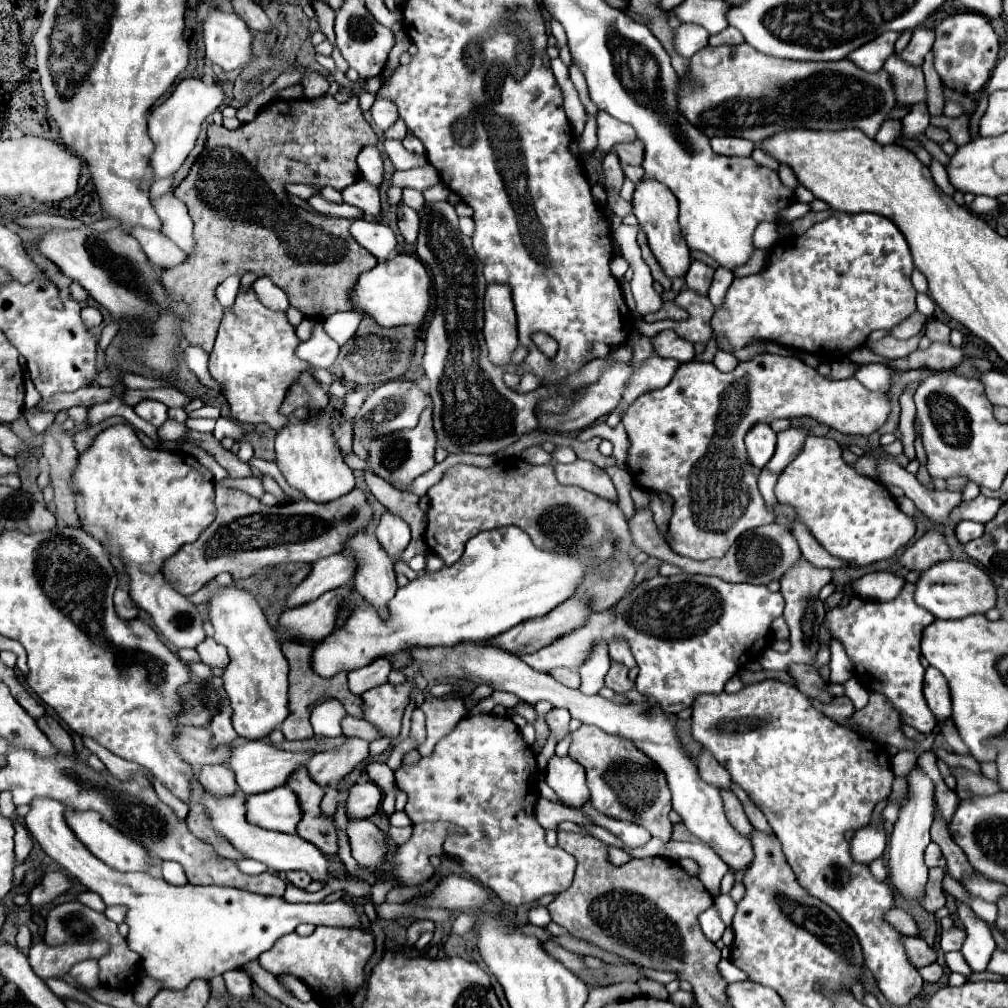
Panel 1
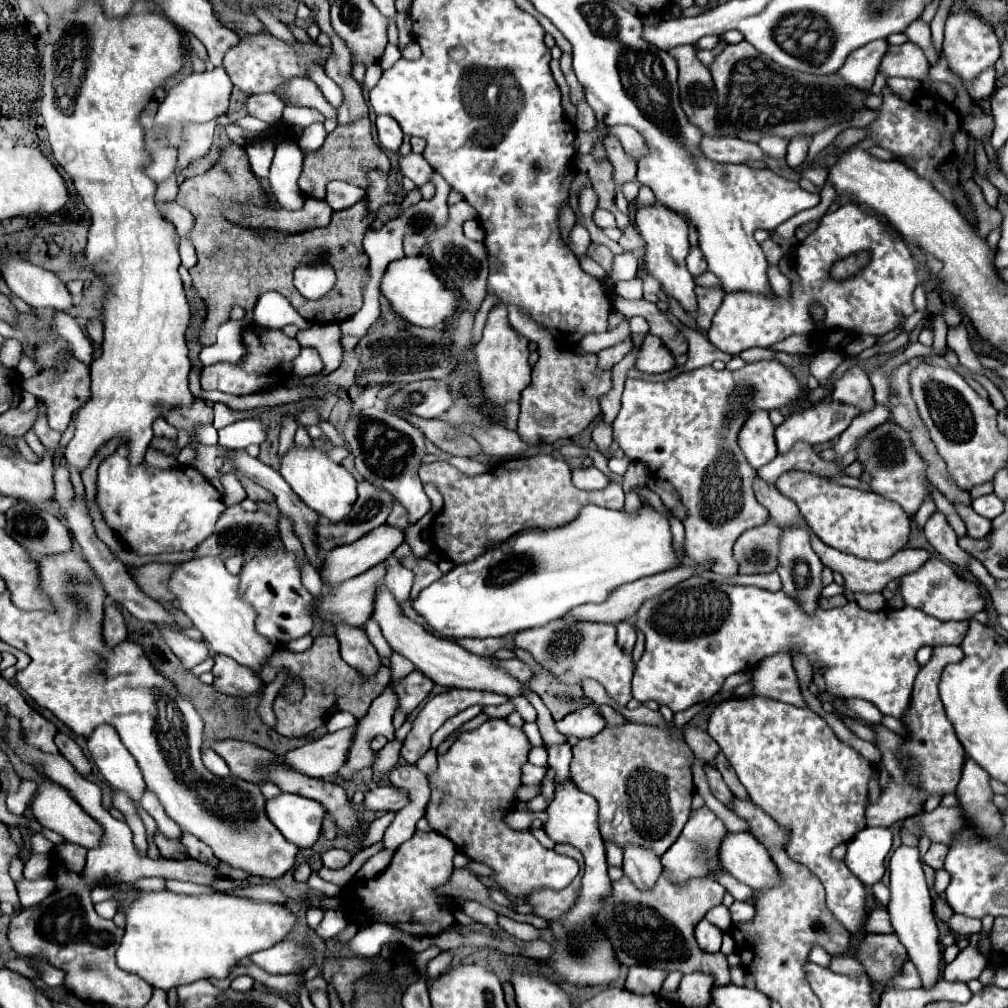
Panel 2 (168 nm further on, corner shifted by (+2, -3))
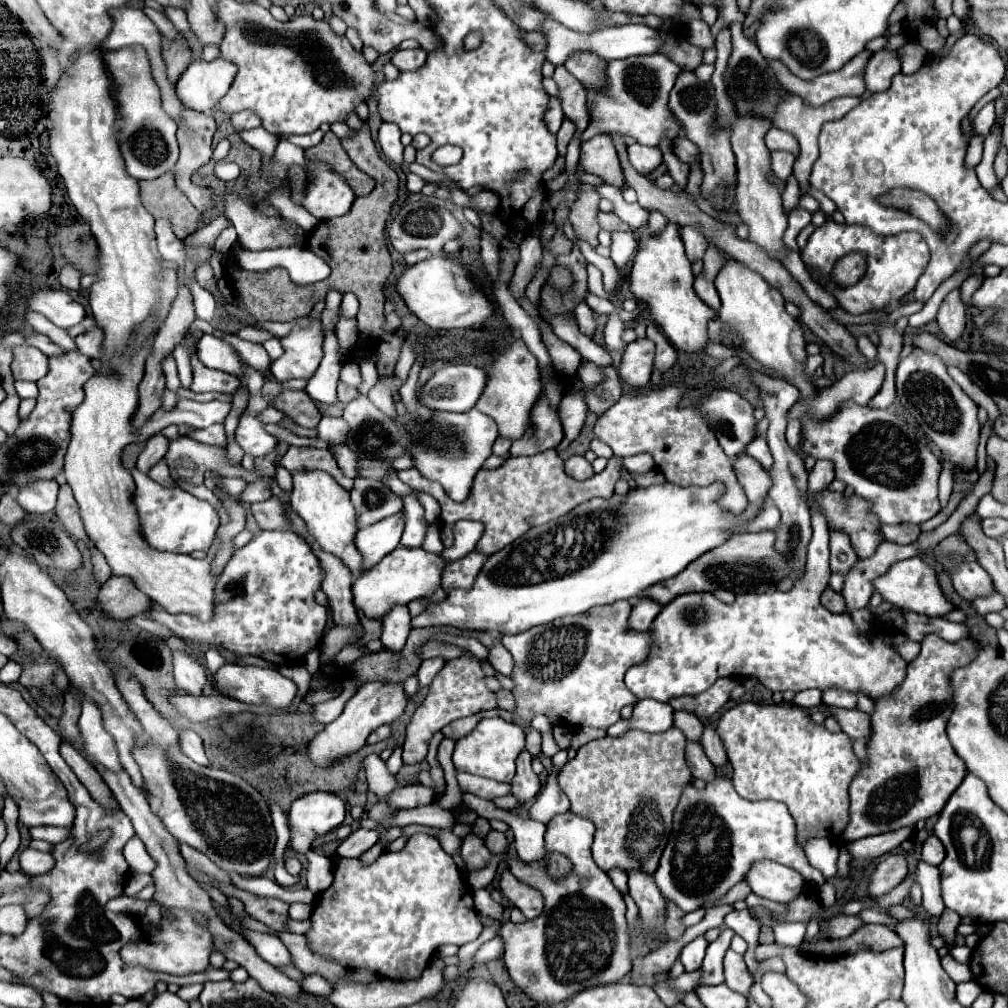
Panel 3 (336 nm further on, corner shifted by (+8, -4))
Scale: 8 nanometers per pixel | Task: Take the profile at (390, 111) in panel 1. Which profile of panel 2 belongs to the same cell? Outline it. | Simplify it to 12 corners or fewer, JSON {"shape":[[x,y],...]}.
{"shape":[[377,116],[383,148],[397,152],[403,132],[395,118]]}

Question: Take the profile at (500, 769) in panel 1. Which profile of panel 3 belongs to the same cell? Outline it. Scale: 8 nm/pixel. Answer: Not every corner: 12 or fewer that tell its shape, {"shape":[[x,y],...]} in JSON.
{"shape":[[481,719],[455,743],[459,771],[511,783],[525,733]]}

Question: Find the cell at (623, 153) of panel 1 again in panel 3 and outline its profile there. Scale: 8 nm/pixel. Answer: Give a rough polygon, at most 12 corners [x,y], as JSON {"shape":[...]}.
{"shape":[[609,135],[581,143],[579,167],[623,187],[623,171]]}

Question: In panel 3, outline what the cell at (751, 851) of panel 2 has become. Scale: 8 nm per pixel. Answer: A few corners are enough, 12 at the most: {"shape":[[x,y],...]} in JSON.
{"shape":[[775,861],[755,863],[745,881],[757,897],[791,903],[807,881]]}

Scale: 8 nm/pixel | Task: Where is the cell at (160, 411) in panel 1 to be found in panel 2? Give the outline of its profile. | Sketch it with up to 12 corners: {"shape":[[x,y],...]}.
{"shape":[[165,418],[155,420],[153,432],[177,438],[177,430]]}

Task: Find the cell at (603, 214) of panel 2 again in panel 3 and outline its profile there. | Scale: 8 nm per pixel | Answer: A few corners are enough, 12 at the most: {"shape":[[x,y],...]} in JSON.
{"shape":[[633,231],[611,233],[611,259],[617,267],[637,251],[637,239]]}

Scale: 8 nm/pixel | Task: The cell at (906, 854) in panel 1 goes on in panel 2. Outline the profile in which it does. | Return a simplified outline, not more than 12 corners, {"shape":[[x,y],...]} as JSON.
{"shape":[[917,846],[889,858],[889,916],[923,986],[939,980],[939,932]]}

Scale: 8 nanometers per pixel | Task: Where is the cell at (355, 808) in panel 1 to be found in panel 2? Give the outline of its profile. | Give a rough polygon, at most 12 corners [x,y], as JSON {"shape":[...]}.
{"shape":[[393,786],[373,788],[363,804],[369,810],[401,810],[407,794]]}

